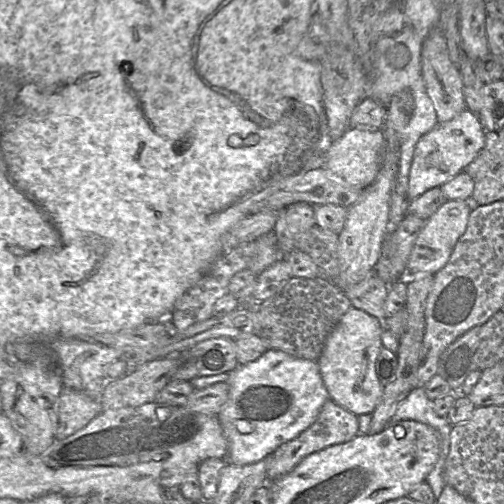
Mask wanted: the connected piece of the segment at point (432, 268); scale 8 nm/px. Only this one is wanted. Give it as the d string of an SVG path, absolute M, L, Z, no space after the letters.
M469 199L447 200L427 220L417 236L407 262L407 276L435 275L448 262L459 238L464 234L473 207Z

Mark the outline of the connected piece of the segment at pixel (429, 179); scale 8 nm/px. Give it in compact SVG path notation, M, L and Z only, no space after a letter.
M464 109L450 121L438 123L418 141L408 175L407 198L413 200L435 187L441 187L462 172L485 145L486 131L478 114Z

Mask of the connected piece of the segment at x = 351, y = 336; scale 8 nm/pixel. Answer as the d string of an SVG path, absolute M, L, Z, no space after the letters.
M352 307L329 333L318 359L319 371L330 398L357 416L372 414L383 396L384 386L376 373L383 329L378 318Z

